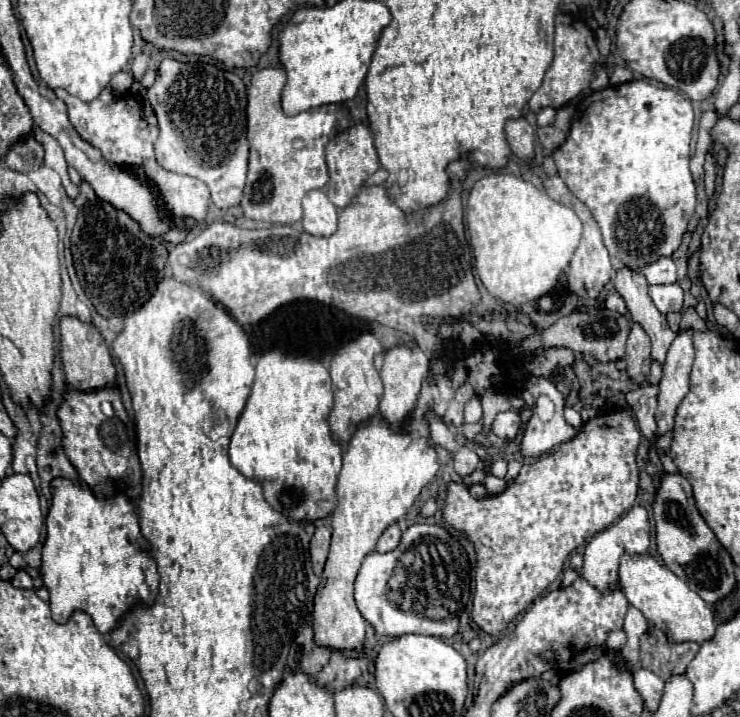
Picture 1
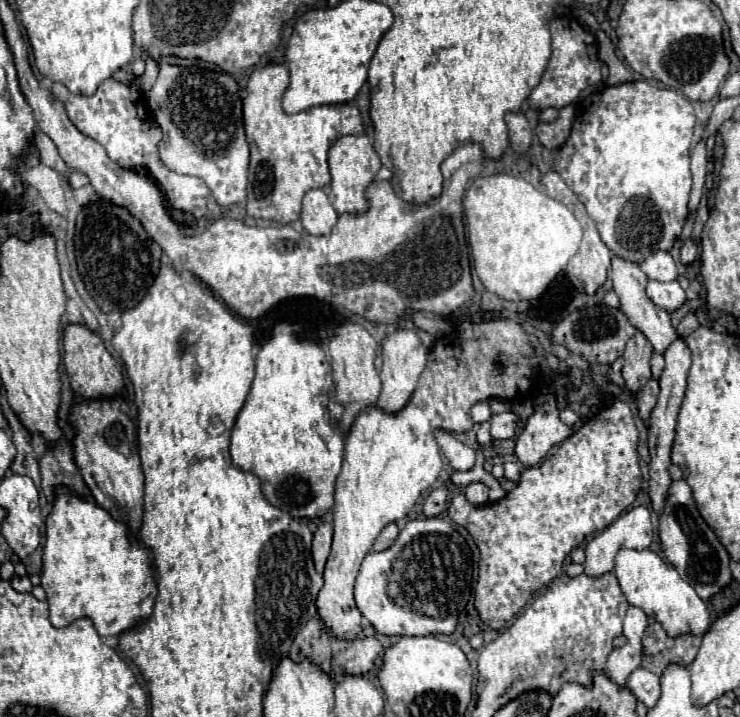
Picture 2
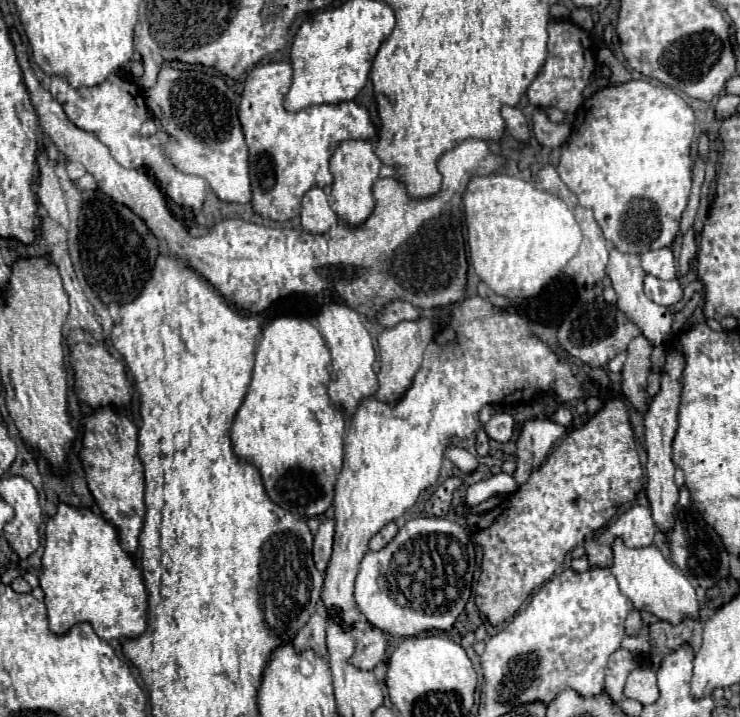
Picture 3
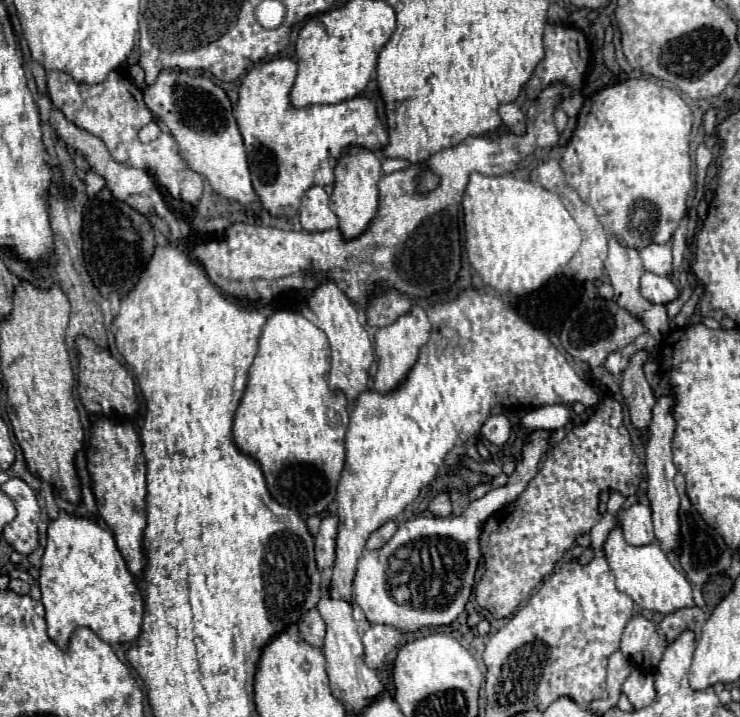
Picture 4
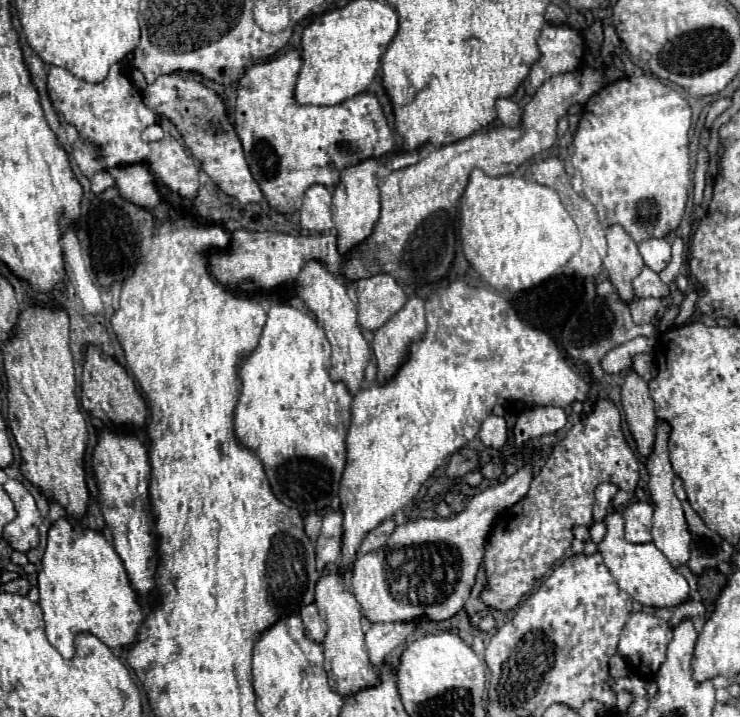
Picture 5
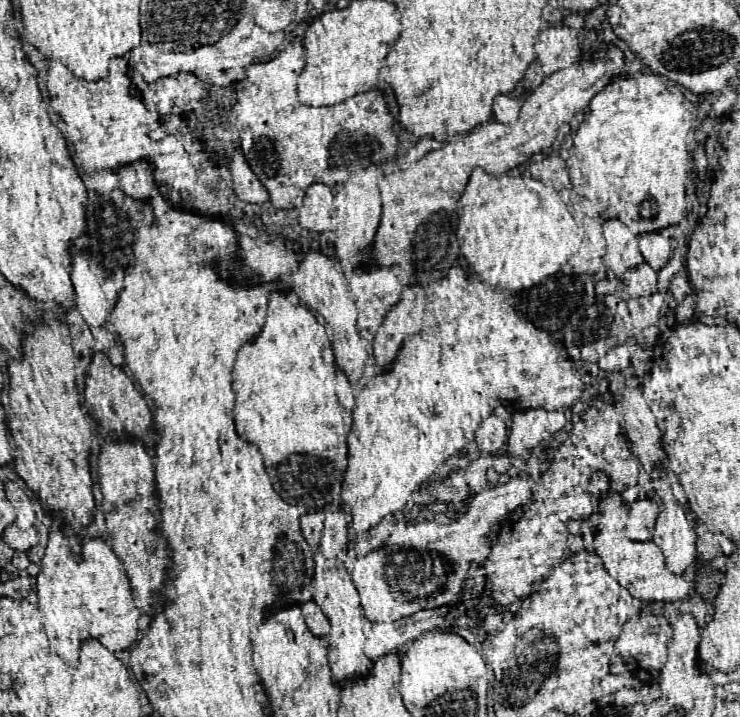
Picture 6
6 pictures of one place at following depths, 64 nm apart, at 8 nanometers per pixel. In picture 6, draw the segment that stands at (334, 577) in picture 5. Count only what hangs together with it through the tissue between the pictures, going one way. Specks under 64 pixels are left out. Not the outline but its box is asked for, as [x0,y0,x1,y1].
[310,552,370,682]

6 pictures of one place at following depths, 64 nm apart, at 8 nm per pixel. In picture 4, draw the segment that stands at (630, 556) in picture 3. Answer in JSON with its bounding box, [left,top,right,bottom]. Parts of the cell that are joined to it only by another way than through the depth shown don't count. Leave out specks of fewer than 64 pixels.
[604,524,694,614]

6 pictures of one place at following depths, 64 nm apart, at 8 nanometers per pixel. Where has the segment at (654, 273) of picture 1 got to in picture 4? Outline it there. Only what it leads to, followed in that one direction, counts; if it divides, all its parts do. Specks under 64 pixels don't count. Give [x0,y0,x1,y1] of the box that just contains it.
[640,244,672,276]

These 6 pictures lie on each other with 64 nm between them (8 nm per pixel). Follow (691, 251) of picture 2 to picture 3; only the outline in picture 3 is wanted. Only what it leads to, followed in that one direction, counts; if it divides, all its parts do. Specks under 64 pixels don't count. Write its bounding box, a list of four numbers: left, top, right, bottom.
[678,227,697,276]

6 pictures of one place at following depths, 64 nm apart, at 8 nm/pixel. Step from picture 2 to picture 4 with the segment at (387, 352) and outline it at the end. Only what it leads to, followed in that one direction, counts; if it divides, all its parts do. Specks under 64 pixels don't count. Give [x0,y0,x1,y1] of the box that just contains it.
[374,304,430,392]

